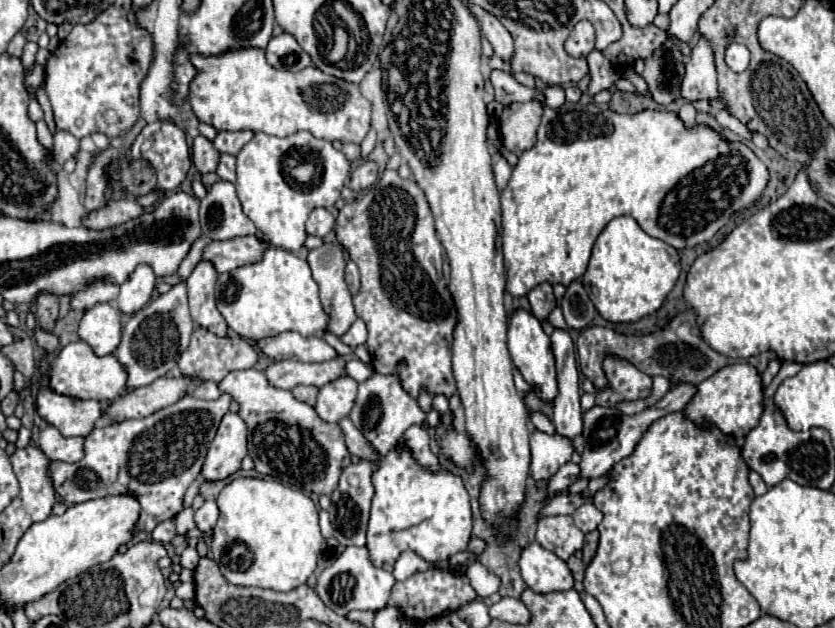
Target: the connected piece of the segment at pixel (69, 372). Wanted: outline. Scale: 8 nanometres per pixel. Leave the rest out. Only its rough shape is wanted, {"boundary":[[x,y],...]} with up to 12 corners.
{"boundary":[[83,340],[63,346],[49,372],[53,392],[111,402],[127,382],[113,354]]}

